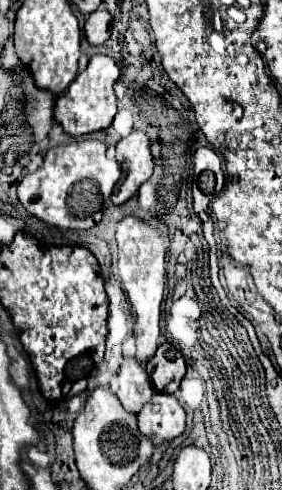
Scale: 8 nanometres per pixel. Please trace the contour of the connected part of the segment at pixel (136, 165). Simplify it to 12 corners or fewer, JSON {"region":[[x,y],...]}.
{"region":[[131,131],[117,143],[123,173],[111,203],[131,199],[153,173],[151,141]]}

